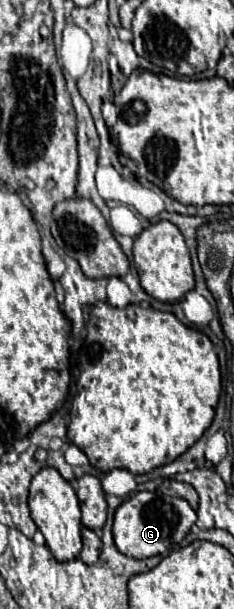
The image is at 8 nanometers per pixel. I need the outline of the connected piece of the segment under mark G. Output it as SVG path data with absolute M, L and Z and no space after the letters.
M140 491L126 499L114 513L114 543L116 549L132 559L146 559L152 555L166 555L172 551L196 523L196 511L178 497L164 495L160 491Z

